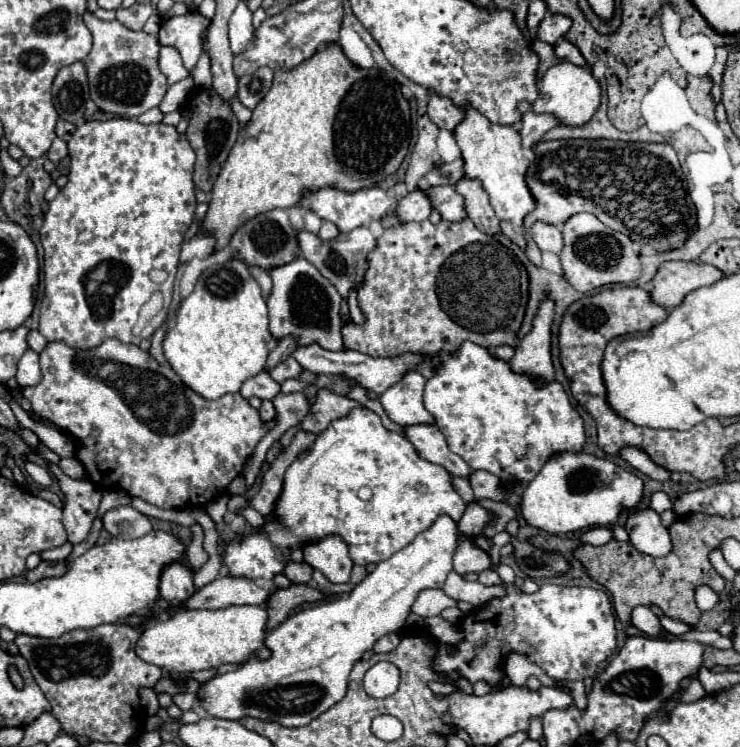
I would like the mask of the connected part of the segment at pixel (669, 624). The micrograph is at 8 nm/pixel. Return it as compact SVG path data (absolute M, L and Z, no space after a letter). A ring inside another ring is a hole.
M662 618L662 628L666 630L666 632L670 632L670 634L684 634L684 632L688 632L690 628L688 628L688 624L684 624L684 622L678 622L678 620L672 620L672 618Z

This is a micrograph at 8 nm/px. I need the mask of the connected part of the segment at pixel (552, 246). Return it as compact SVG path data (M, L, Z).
M536 222L530 230L532 240L538 244L540 250L550 250L560 254L562 250L562 232L558 226L554 224L546 224L546 222Z

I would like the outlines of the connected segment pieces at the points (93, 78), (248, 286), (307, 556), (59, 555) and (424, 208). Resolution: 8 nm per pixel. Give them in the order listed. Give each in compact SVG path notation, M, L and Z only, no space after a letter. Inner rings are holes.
M84 12L84 24L92 34L92 50L84 60L84 66L88 72L90 98L94 104L104 112L120 114L126 118L138 118L146 110L158 106L168 90L166 76L158 70L158 36L132 32L120 26L118 20L104 22L92 12Z
M242 260L214 264L202 272L194 292L182 300L174 328L164 338L164 356L188 388L206 400L216 400L228 392L238 392L244 380L264 370L268 358L266 344L272 338L264 300L270 288L268 272L260 266L246 268Z
M330 534L326 538L320 538L318 542L306 542L302 546L304 562L308 562L312 568L320 570L330 582L344 584L350 580L352 560L348 554L348 544L342 536Z
M64 542L64 544L58 546L58 548L44 550L40 556L42 556L42 560L52 562L52 560L66 560L70 554L72 554L72 544L70 544L70 542Z
M414 190L408 196L404 196L402 200L398 200L398 204L394 208L394 216L398 216L402 224L426 220L430 216L430 212L432 212L432 206L420 190Z

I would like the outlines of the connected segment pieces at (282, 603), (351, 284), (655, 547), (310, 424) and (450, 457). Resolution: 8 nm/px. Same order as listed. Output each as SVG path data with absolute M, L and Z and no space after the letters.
M290 584L288 588L276 588L270 598L266 600L266 610L268 610L268 622L266 622L266 630L274 630L276 626L280 626L286 618L288 612L304 602L316 602L324 598L324 594L320 590L314 590L306 584Z
M356 228L356 230L350 230L350 232L342 232L338 238L334 240L320 240L316 234L308 232L308 230L300 230L298 232L298 248L302 252L302 256L312 262L320 274L330 280L330 284L346 298L350 288L358 288L362 276L364 276L364 270L366 270L366 254L376 246L376 238L372 236L372 232L368 228Z
M650 508L632 512L624 528L630 536L630 544L642 554L666 556L672 550L668 528L662 526L660 516Z
M320 390L316 396L316 402L312 404L312 410L308 412L308 416L304 418L304 422L298 428L320 434L322 430L326 430L330 426L330 422L348 416L350 410L354 410L354 408L362 408L362 406L354 400L348 400L346 396L332 394L330 390Z
M434 424L408 426L408 428L404 428L404 438L416 448L420 458L424 458L432 464L444 466L450 474L468 478L470 466L458 454L448 450L442 432Z

